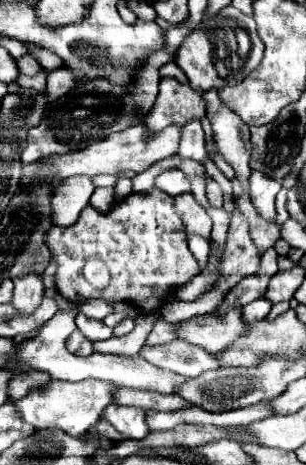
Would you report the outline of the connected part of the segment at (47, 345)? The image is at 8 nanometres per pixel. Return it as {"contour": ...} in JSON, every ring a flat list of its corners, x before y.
{"contour":[[70,309,70,311,58,311,52,319,48,319,42,327,38,337,28,339,24,343,18,345,16,363,24,363,36,369,44,369,50,371,54,379,64,379,64,381,80,381,80,379,106,379,106,381,114,381,122,387,132,387,132,389,144,389,144,391,156,391,165,395,173,394,184,381,186,377,172,373,172,371,164,371,164,369,156,369,154,365,150,365,148,361,144,361,138,355,90,355,90,357,80,357,74,355,66,349,64,340,67,340,68,334,77,329,75,319,78,315,78,309]]}

